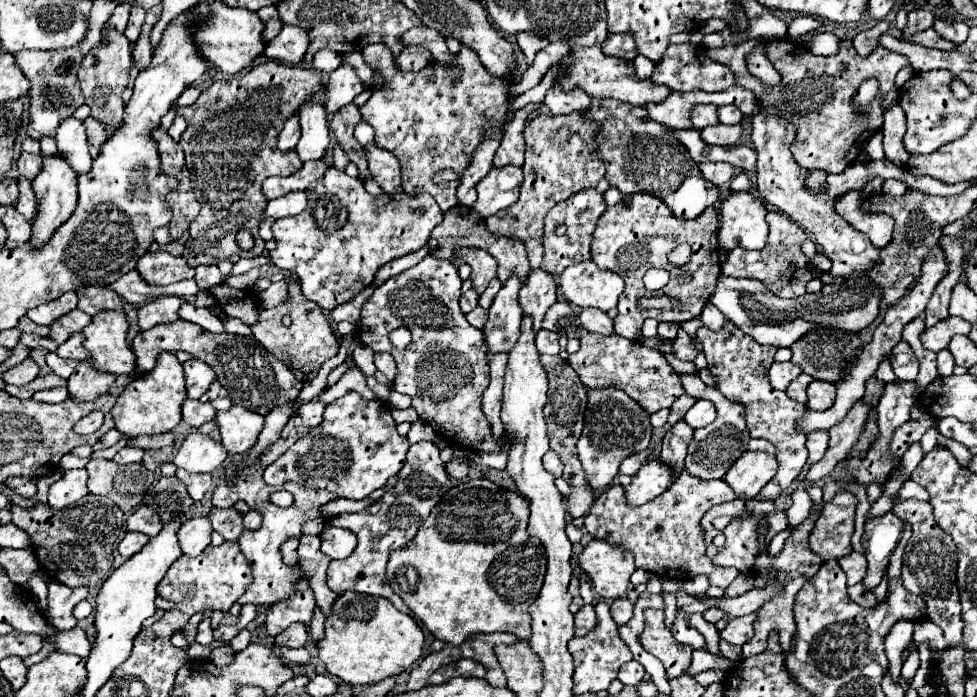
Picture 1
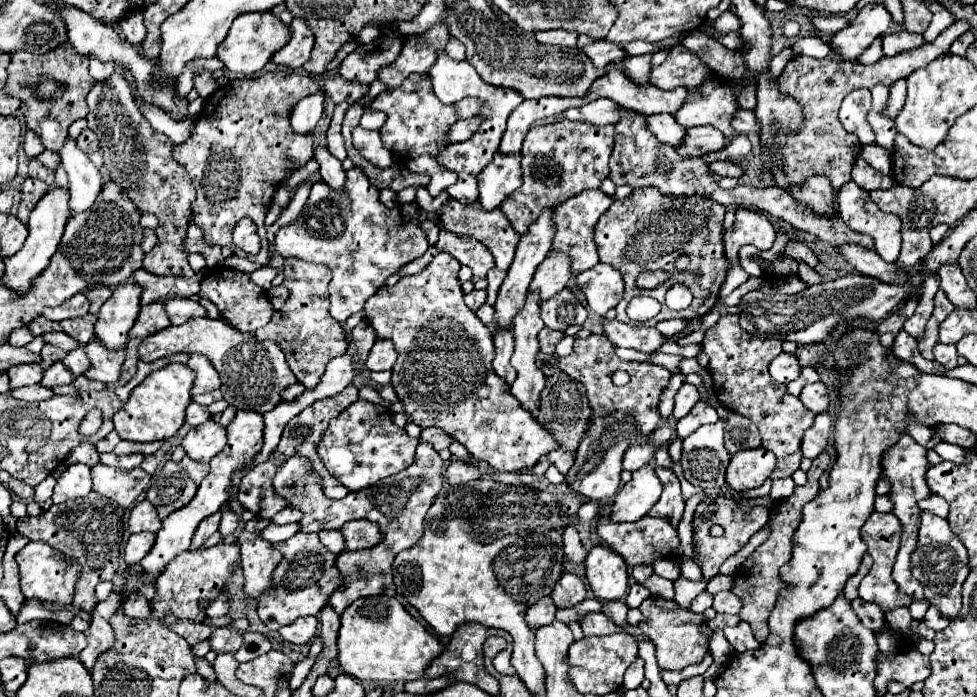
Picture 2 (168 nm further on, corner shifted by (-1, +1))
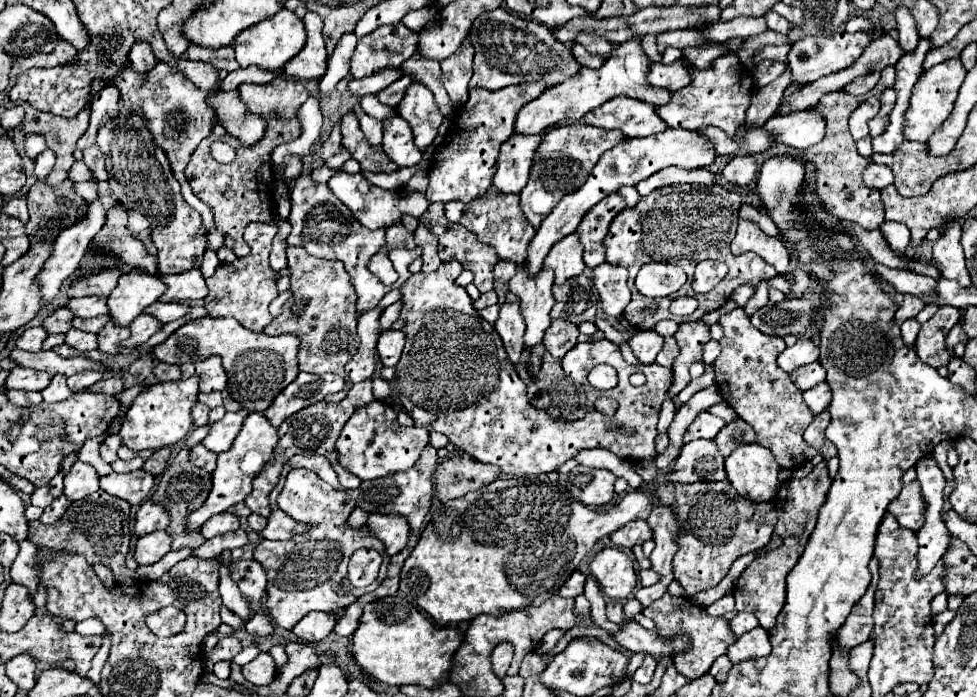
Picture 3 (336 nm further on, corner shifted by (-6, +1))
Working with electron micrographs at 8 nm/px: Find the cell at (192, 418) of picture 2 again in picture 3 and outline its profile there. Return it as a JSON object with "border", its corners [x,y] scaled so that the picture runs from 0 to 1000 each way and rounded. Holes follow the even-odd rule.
{"border":[[[201,580],[199,582],[199,588],[197,588],[197,597],[199,597],[199,611],[209,611],[209,608],[213,608],[213,591],[215,591],[215,585],[211,582],[211,580]]]}

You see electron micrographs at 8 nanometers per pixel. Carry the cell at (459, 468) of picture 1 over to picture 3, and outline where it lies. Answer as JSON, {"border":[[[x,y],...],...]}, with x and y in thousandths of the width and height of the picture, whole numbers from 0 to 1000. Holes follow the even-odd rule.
{"border":[[[479,651],[456,657],[446,669],[444,677],[446,714],[450,720],[471,714],[483,703],[491,703],[493,697],[506,692],[510,683],[512,683],[510,669],[487,663]]]}

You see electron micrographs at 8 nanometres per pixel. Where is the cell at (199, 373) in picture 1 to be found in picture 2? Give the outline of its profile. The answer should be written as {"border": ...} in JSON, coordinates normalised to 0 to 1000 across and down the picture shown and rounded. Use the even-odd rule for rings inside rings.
{"border":[[[195,508],[191,525],[202,537],[200,539],[200,551],[195,557],[195,565],[210,565],[210,562],[218,562],[226,554],[226,545],[224,545],[224,537],[220,534],[218,522],[206,511],[206,508]]]}

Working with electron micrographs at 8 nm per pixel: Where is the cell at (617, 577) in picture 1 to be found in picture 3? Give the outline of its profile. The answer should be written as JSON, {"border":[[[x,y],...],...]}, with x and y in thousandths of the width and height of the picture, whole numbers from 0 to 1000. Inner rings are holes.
{"border":[[[618,786],[612,792],[604,809],[604,824],[626,861],[641,861],[653,838],[649,806],[633,786]]]}

